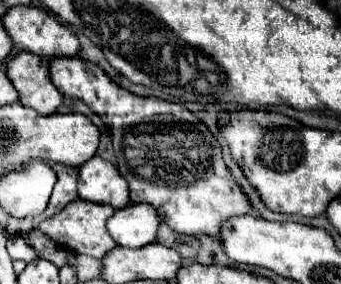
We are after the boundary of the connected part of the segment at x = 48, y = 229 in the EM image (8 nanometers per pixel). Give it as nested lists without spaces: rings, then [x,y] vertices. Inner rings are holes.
[[[75,199],[71,205],[67,205],[61,213],[57,213],[55,217],[43,221],[39,225],[39,231],[43,231],[49,239],[53,239],[59,247],[73,251],[73,253],[83,253],[95,259],[101,259],[103,255],[107,255],[107,251],[111,251],[117,243],[109,237],[107,229],[105,229],[105,221],[115,213],[115,209],[111,205],[99,205],[99,203],[91,203],[91,201],[83,201],[83,199]]]

